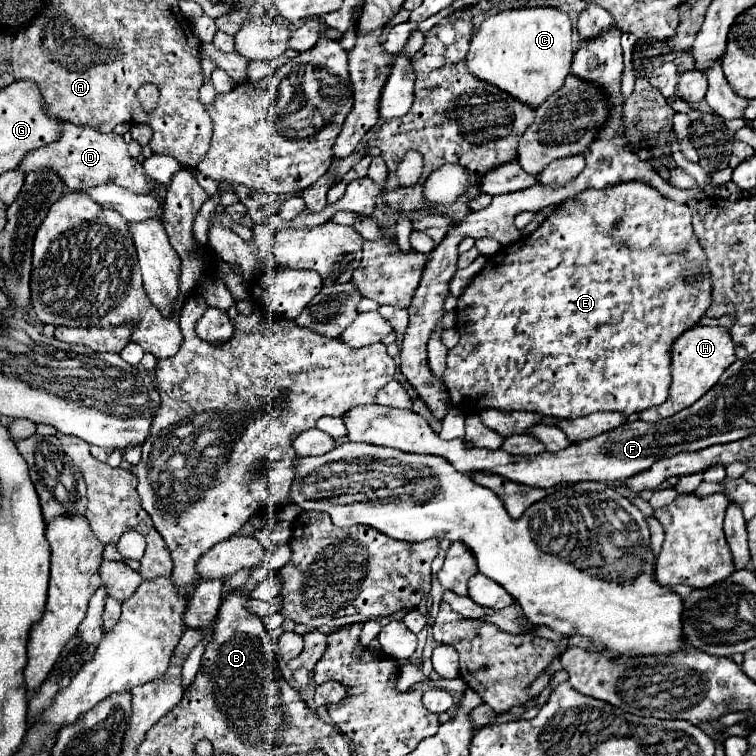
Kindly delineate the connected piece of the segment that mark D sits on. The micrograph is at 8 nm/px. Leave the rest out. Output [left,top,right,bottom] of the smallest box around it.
[19,123,157,195]

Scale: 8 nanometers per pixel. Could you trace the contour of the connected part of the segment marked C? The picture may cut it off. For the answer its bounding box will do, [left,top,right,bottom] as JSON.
[467,7,573,107]

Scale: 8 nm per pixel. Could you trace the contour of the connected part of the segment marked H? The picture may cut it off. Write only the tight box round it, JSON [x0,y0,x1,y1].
[639,327,735,423]

